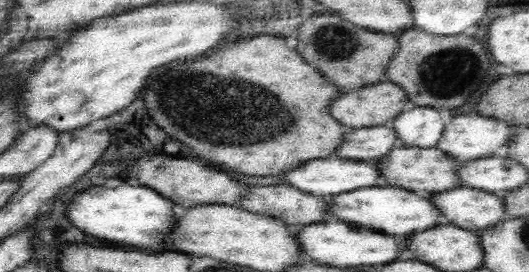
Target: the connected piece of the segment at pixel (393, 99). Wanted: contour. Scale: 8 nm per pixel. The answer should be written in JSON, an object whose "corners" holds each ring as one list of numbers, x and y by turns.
{"corners":[[384,80,338,94,329,105,328,116,332,116,338,123,349,129,380,126,384,121,390,121,396,118,396,115,400,115,409,103,405,91,398,84]]}

